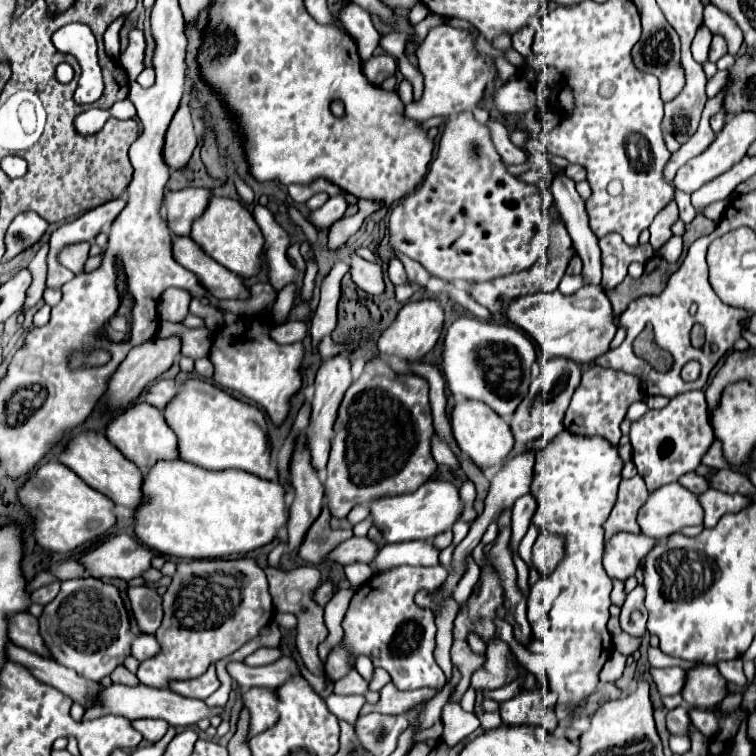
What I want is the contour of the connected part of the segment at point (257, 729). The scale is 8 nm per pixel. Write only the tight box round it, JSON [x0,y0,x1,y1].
[242,686,280,742]

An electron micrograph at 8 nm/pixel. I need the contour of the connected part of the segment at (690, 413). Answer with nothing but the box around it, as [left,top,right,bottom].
[630,392,714,492]

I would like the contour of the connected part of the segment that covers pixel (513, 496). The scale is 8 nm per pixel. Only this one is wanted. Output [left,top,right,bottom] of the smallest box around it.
[442,450,536,592]

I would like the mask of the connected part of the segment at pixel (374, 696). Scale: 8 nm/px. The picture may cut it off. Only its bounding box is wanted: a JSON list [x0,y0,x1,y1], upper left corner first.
[334,672,380,704]

